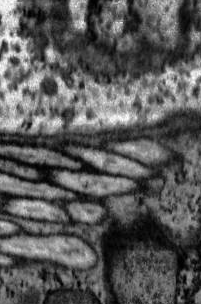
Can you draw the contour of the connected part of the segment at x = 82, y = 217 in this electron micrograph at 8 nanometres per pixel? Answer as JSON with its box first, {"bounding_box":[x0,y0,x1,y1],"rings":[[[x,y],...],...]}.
{"bounding_box":[64,200,108,224],"rings":[[[78,200],[78,202],[66,202],[64,204],[68,214],[74,218],[74,222],[80,224],[98,224],[108,216],[106,206],[102,206],[100,202],[86,202],[86,200]]]}

